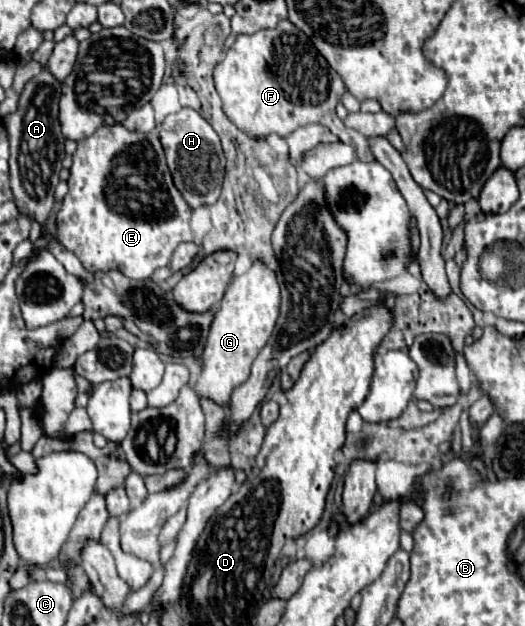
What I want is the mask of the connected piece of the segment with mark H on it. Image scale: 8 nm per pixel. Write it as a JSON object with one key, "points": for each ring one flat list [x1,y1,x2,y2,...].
{"points":[[181,109,179,113,167,115,167,119,161,123,161,145,165,149,165,157,167,157,167,165,169,171,173,175,175,187,179,189,179,193,183,195,183,199,187,201,187,205,191,209,203,207,203,205,213,205,221,193,221,181,225,175,225,155,221,151,221,143,217,133,213,131,213,127,193,109]]}

